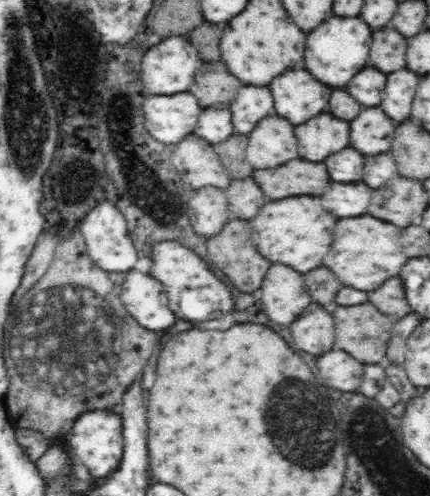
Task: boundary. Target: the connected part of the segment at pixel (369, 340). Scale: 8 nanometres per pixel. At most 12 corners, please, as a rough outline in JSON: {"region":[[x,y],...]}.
{"region":[[373,303],[337,307],[335,349],[383,363],[393,321]]}

